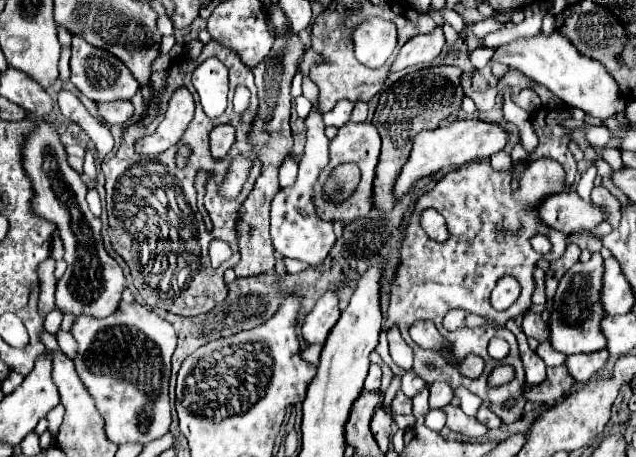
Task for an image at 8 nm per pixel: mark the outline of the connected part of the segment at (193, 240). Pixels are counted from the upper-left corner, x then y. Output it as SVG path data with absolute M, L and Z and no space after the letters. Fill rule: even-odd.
M214 39L204 45L200 57L192 59L192 63L200 63L200 59L208 59L208 57L216 57L228 67L230 89L234 89L236 85L246 85L252 91L252 107L246 113L236 115L234 111L226 111L220 119L216 119L216 123L230 123L238 131L238 135L235 137L235 140L238 139L238 141L234 142L226 159L216 161L210 155L208 135L214 127L214 121L208 119L202 109L196 109L196 115L190 121L182 141L178 145L170 147L168 151L154 155L154 157L142 157L134 151L138 133L148 131L148 127L144 127L138 119L128 129L124 129L122 145L118 147L116 155L112 159L108 159L106 163L102 163L102 171L106 175L106 209L108 209L108 219L110 219L110 241L112 241L114 249L118 251L118 255L128 263L138 293L144 297L144 301L150 307L160 307L160 309L166 309L168 313L192 315L192 317L210 311L222 299L226 299L226 283L222 279L222 271L232 267L238 261L238 245L236 245L238 243L238 237L236 237L238 221L236 219L238 219L240 207L242 207L240 201L242 201L242 197L246 197L246 193L252 191L252 183L258 179L258 175L262 171L262 161L258 159L256 151L250 144L250 129L252 129L252 121L254 121L256 109L258 109L254 77L250 75L246 65L238 59L238 55L234 55L230 49L226 49L224 45L220 45ZM182 145L190 147L190 157L188 157L188 163L180 169L180 167L176 167L176 153ZM238 153L252 159L252 173L250 173L250 179L246 181L242 193L234 201L224 201L218 197L214 185L218 183L218 175L226 173L230 159ZM198 171L212 173L210 181L206 183L204 199L206 199L206 209L214 223L214 235L204 229L202 217L196 207L194 175ZM214 237L224 237L224 241L230 243L232 253L234 253L226 261L226 265L218 267L218 269L212 269L210 259L208 259L208 243ZM142 253L144 253L144 267L140 263Z

